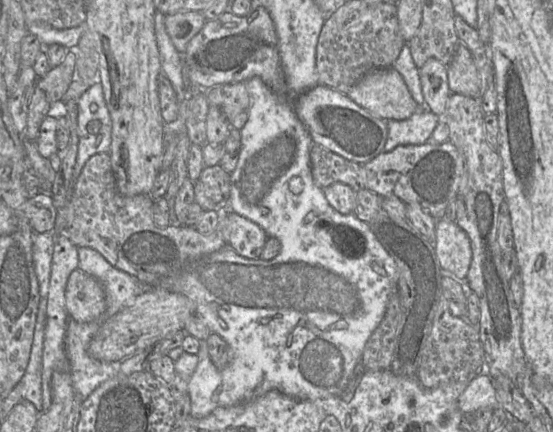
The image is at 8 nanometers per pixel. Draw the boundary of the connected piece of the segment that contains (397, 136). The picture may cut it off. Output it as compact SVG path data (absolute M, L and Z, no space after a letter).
M422 108L405 120L387 120L388 135L384 151L400 145L421 145L427 142L438 122L443 118Z

